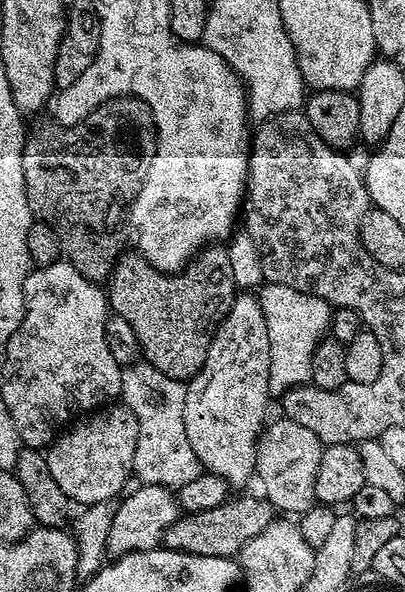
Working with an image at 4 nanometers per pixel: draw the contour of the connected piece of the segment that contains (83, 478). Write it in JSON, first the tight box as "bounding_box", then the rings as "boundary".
{"bounding_box":[44,403,138,507],"boundary":[[[110,403],[78,417],[44,450],[44,454],[47,467],[63,495],[84,507],[113,501],[130,484],[138,443],[137,416],[124,403]]]}

